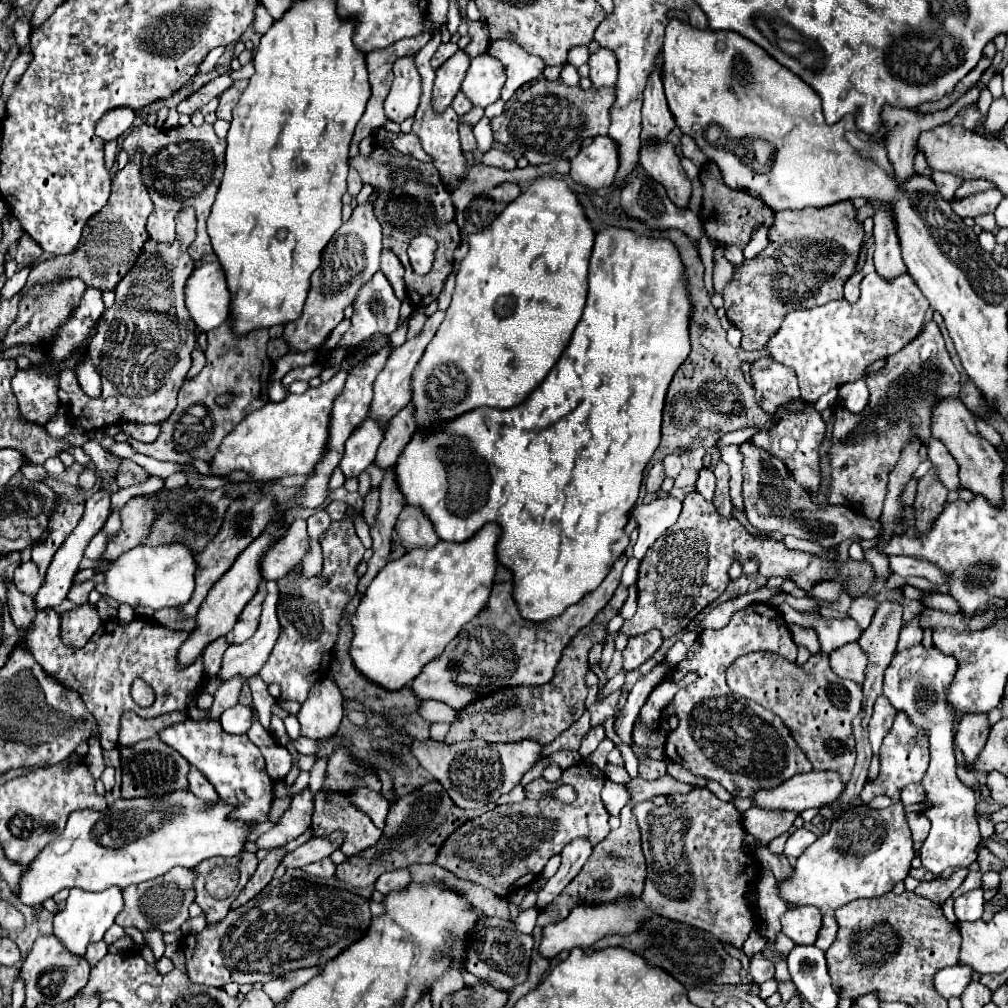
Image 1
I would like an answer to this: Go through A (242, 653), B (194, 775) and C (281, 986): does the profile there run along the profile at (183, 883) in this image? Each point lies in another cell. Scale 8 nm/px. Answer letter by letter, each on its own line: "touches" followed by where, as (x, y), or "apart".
A: apart
B: apart
C: apart

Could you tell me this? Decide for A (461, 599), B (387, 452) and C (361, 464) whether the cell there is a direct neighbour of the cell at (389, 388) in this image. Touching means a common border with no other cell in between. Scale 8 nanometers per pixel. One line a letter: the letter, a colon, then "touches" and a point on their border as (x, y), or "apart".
A: apart
B: touches (394, 416)
C: touches (376, 424)

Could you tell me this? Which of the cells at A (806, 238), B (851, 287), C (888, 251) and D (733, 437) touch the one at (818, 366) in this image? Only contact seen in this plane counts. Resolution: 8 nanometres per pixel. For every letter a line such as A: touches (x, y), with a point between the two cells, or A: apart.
A: touches (797, 310)
B: touches (859, 293)
C: touches (885, 280)
D: apart

